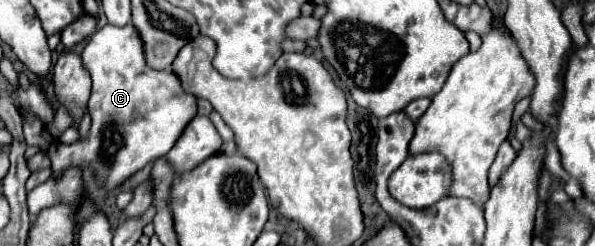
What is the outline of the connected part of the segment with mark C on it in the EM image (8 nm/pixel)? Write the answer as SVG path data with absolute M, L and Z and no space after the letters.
M131 23L125 27L105 25L103 29L95 31L87 47L83 49L81 57L83 57L83 67L89 71L91 81L93 81L91 99L89 99L89 115L93 121L91 143L77 141L73 145L67 145L65 149L35 149L35 153L45 151L49 155L53 175L61 173L69 165L81 167L89 195L95 201L103 201L111 189L115 189L125 179L129 179L133 173L143 169L149 161L163 157L175 145L175 141L179 139L187 123L197 115L197 97L183 91L181 79L173 71L169 69L155 71L147 65L143 41Z

